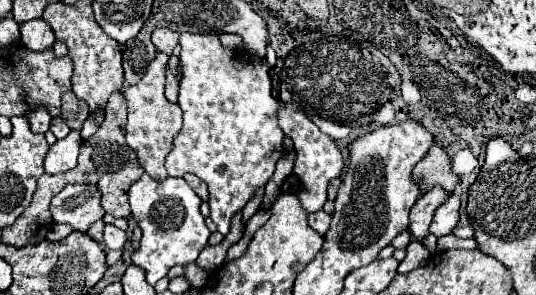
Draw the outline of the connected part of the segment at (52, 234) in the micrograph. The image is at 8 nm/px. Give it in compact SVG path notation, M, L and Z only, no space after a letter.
M53 225L47 233L47 239L49 241L59 241L59 239L65 239L71 231L73 231L71 225Z

